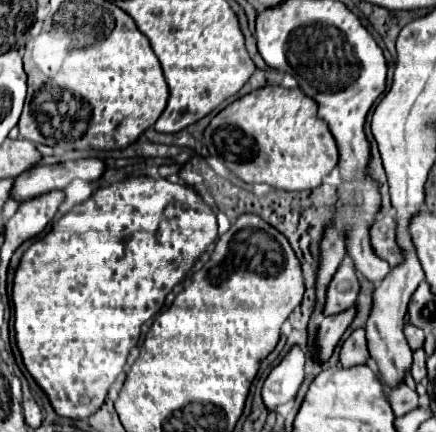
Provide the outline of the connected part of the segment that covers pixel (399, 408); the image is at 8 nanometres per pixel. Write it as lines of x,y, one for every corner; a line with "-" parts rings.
407,384
405,386
397,386
397,390
389,390
385,386
385,392
389,396
389,404
395,412
395,416
401,416
401,414
407,414
409,410
415,410
419,404
417,404
417,392
411,390

